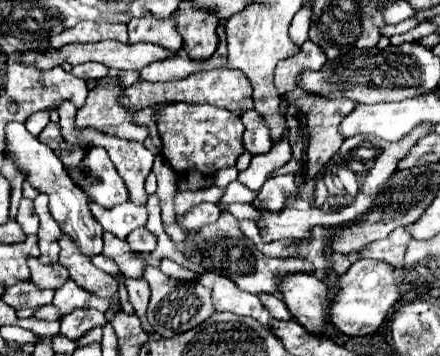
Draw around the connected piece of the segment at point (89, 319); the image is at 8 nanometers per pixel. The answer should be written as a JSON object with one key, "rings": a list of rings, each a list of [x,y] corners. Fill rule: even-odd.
{"rings":[[[116,304],[114,308],[110,308],[106,312],[106,316],[104,316],[104,312],[98,312],[98,310],[92,310],[92,308],[78,308],[78,310],[66,314],[60,320],[60,324],[62,324],[60,332],[64,336],[70,336],[70,338],[80,338],[82,334],[86,334],[86,330],[90,330],[94,326],[104,326],[106,318],[110,320],[118,310],[122,310],[120,304]]]}

